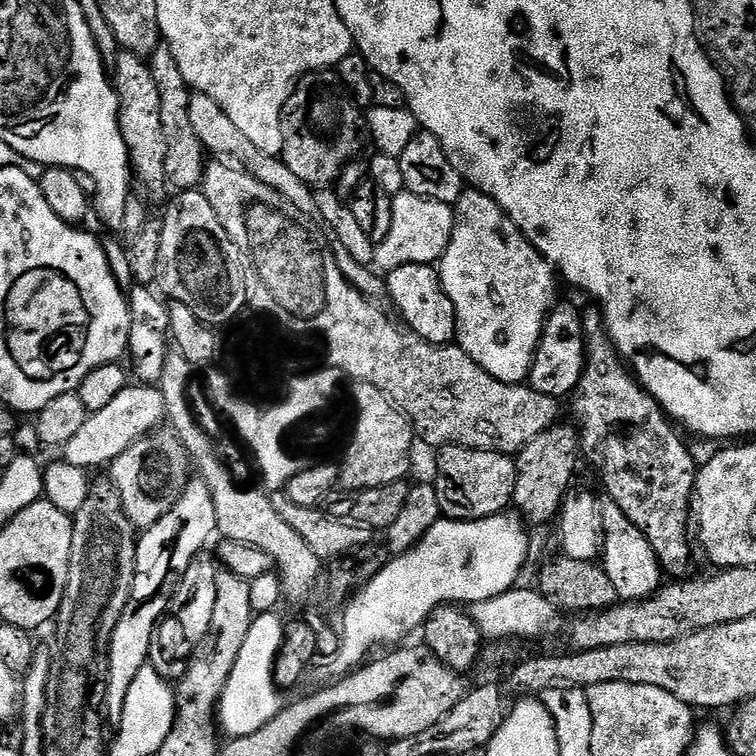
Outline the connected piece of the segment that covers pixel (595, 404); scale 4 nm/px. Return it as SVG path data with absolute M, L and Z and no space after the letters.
M591 307L582 312L586 366L570 400L573 414L580 419L583 459L600 468L607 499L616 503L622 514L646 534L660 559L661 569L672 578L687 577L692 564L690 513L698 460L675 432L677 429L664 407L641 386L620 351L612 345L603 312L599 307Z

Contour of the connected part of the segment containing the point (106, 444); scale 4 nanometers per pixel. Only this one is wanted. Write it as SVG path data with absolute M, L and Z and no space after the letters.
M137 387L124 388L122 394L118 394L118 398L110 402L110 406L89 415L86 426L82 426L82 430L78 430L78 434L74 434L74 438L64 444L63 463L73 464L85 470L93 470L92 468L98 467L99 464L111 465L130 445L138 442L147 432L155 432L165 423L164 399L159 387Z

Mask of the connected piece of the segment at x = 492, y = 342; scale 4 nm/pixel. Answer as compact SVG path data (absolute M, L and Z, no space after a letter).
M465 190L454 211L456 225L438 271L454 302L455 343L494 378L507 384L525 383L544 321L558 300L557 269L486 193Z

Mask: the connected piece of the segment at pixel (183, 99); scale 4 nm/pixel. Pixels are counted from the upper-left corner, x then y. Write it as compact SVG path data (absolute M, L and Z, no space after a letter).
M159 46L147 57L150 74L154 74L154 83L158 85L158 95L162 102L162 134L166 138L166 178L168 184L176 190L196 190L201 187L206 163L206 149L198 142L198 134L190 122L190 89L182 70L178 70L178 61L166 46Z

